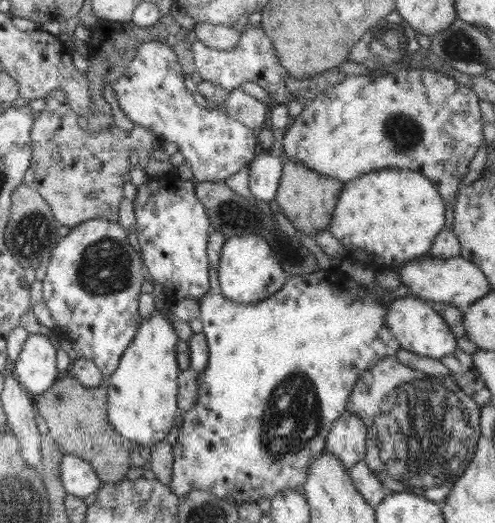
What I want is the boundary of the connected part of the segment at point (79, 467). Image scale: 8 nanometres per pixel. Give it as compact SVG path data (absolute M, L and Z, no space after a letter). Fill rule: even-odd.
M64 454L60 465L61 481L67 494L84 498L98 492L101 480L89 462L73 454Z

